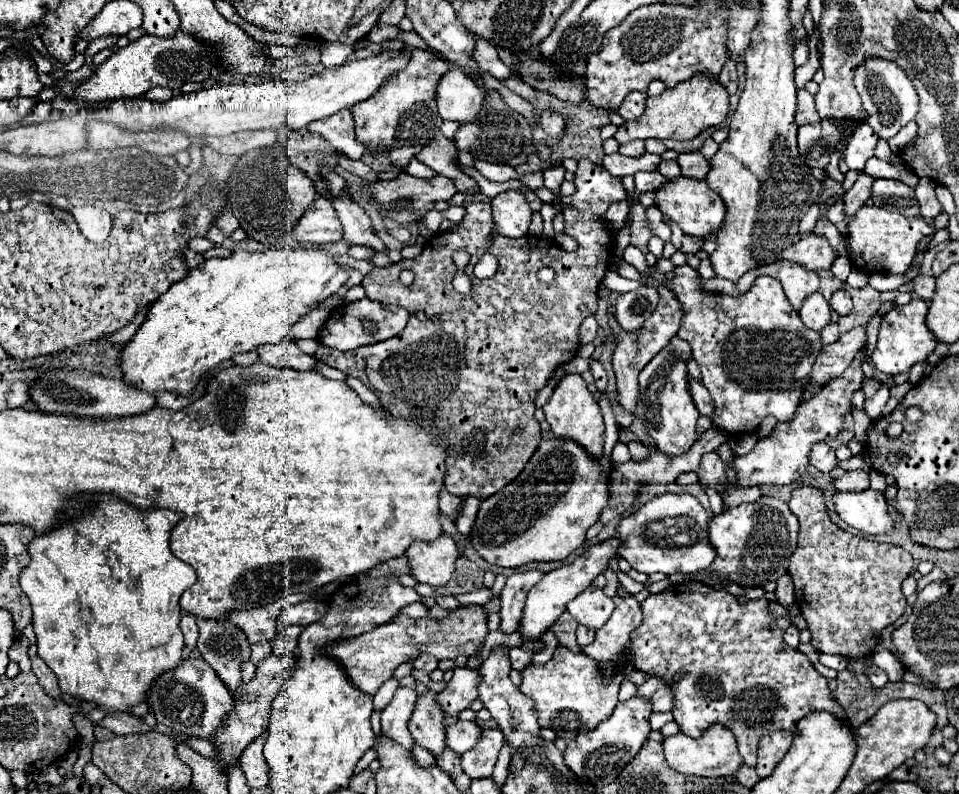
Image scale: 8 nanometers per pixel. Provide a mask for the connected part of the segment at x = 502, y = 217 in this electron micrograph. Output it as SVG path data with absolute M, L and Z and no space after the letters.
M509 190L497 194L491 200L493 208L493 232L507 238L523 238L527 236L527 228L531 222L533 210L529 208L525 196L521 192Z

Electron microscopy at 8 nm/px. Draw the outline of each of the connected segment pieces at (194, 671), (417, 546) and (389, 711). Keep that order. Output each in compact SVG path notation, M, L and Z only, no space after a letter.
M187 658L175 670L157 678L149 692L147 704L151 706L159 724L185 736L211 740L211 736L225 724L233 708L233 696L203 658Z
M443 534L433 542L415 540L407 548L407 556L409 556L411 574L419 582L439 588L449 582L455 570L455 560L459 558L459 552L453 538Z
M397 688L393 700L381 712L381 734L407 750L413 750L413 738L407 728L407 720L417 702L417 692L409 688Z

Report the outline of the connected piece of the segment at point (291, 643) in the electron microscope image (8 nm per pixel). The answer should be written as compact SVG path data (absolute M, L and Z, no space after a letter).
M285 626L273 640L271 640L271 648L275 656L289 656L289 652L297 650L297 638L301 634L303 628L297 626Z

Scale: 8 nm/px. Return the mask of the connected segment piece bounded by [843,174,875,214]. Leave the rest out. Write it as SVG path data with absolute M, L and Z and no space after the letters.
M861 174L857 178L857 182L853 184L853 188L845 194L845 210L847 214L855 214L869 198L871 198L871 184L875 182L873 176L869 174Z

